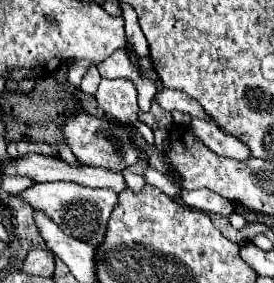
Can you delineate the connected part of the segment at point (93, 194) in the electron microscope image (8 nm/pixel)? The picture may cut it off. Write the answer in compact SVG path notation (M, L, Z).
M54 181L54 183L36 183L30 189L24 189L18 193L22 201L26 201L30 207L36 207L46 217L50 217L64 233L86 241L90 245L104 243L104 233L108 227L108 217L112 213L112 207L116 205L116 191L108 189L90 189L68 181Z

